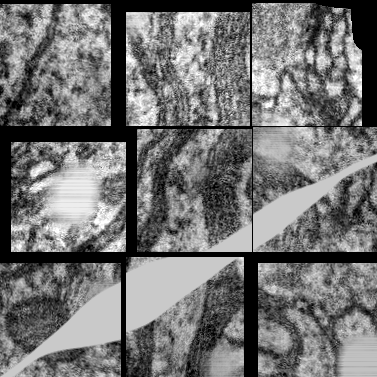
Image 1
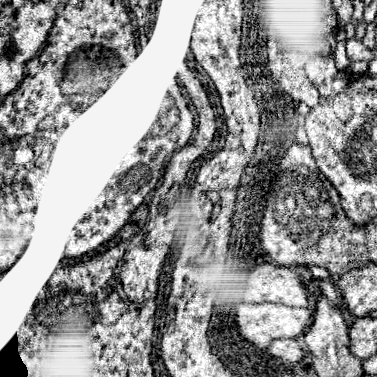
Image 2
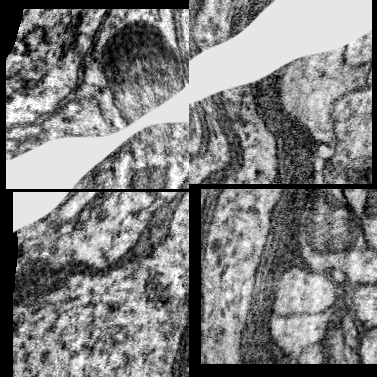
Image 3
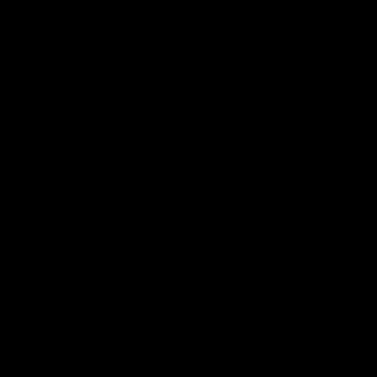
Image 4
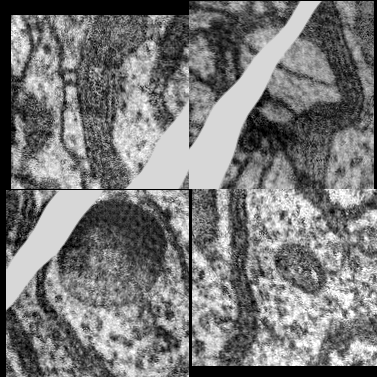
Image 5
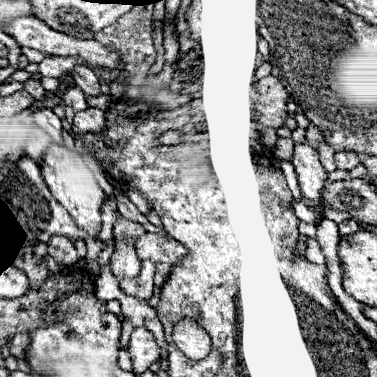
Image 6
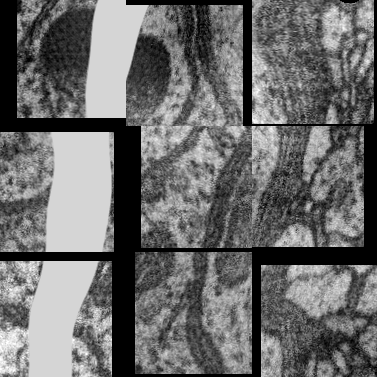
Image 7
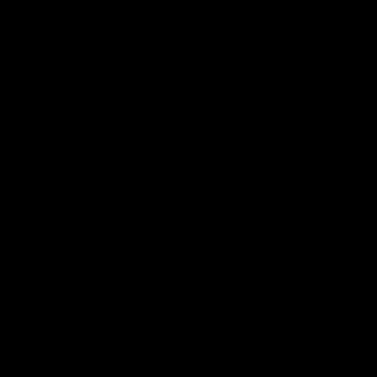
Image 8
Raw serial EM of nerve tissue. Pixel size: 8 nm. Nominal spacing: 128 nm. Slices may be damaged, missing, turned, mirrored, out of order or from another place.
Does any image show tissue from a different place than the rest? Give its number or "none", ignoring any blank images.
6

